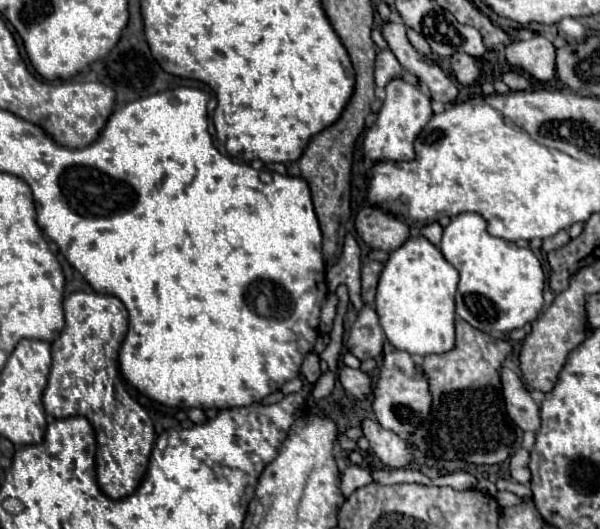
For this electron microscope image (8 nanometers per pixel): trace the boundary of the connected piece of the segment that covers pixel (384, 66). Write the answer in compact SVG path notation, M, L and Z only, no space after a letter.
M378 50L376 54L376 96L378 98L382 98L384 86L388 84L388 80L396 76L402 76L400 62L394 58L390 50Z

